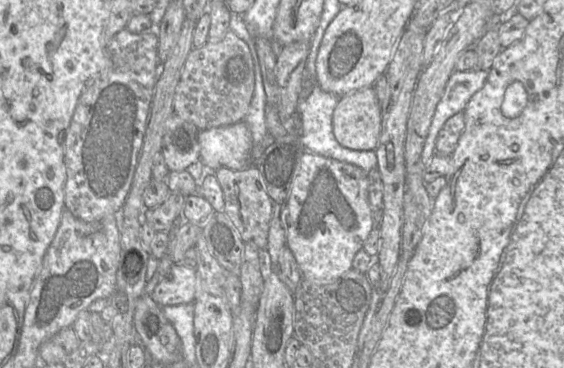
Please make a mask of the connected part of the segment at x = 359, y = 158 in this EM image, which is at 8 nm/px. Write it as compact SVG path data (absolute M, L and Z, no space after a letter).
M315 84L311 94L305 99L299 98L298 113L301 116L302 134L301 140L306 151L334 159L340 162L355 165L366 173L377 168L377 156L375 150L359 151L345 148L335 138L333 133L333 112L339 102L339 96L323 91Z

